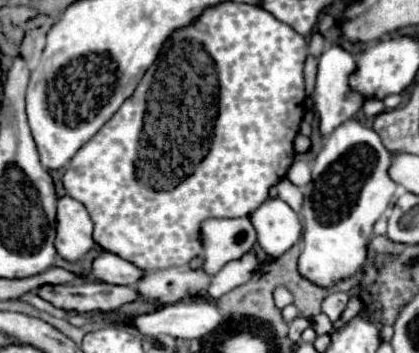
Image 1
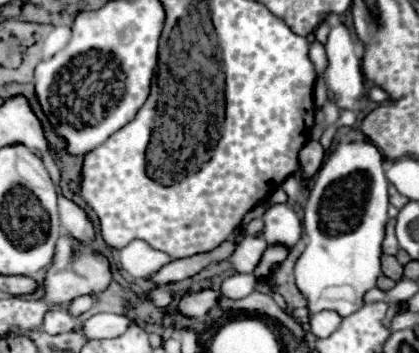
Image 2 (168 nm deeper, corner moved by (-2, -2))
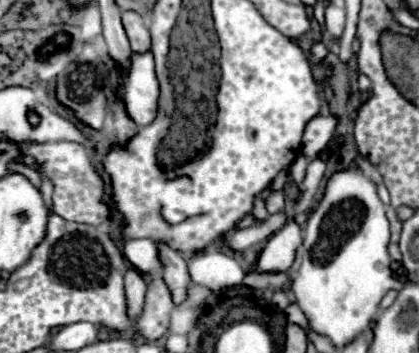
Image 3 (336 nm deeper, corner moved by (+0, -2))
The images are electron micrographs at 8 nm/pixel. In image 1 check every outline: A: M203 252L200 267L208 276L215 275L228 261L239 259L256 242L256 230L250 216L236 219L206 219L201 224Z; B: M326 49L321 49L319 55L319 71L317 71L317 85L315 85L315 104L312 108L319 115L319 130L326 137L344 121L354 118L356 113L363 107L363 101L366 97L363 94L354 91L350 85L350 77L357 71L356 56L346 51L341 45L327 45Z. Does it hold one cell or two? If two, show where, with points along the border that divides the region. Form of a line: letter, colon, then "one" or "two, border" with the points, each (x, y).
A: one
B: one

